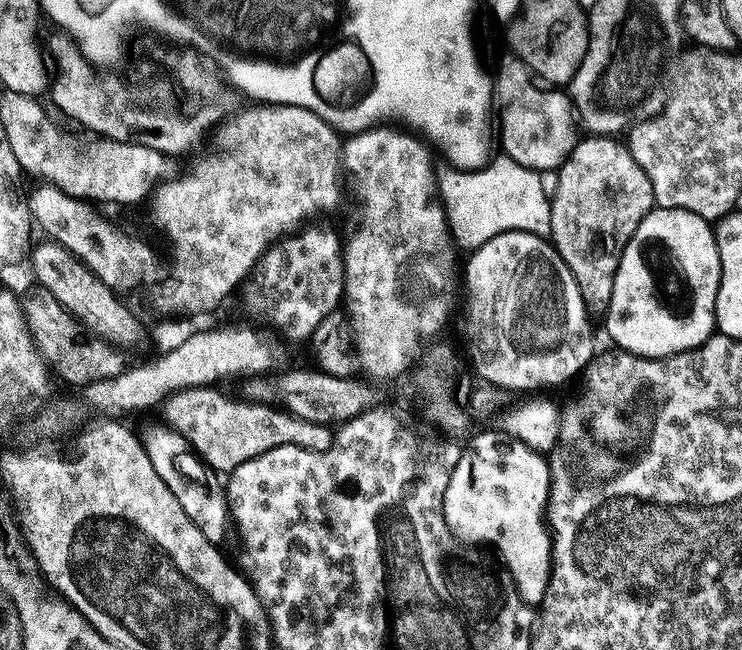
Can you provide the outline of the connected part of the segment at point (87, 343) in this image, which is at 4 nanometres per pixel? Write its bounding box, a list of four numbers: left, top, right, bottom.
[19,286,126,386]

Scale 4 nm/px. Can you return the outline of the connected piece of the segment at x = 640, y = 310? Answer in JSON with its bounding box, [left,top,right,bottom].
[602,207,720,360]

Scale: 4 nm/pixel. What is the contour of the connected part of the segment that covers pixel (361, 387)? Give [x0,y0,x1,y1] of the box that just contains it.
[239,368,373,426]

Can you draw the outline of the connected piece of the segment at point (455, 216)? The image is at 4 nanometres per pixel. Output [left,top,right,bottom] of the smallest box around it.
[443,155,552,250]

